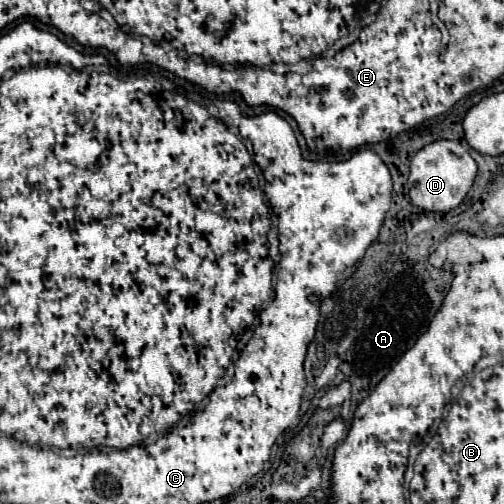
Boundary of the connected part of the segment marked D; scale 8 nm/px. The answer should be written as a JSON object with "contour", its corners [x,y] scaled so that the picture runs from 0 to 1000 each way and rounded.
{"contour":[[[863,280],[827,300],[823,312],[815,315],[812,391],[819,407],[831,415],[887,423],[919,399],[919,391],[938,367],[942,347],[946,347],[946,323],[911,280]]]}

